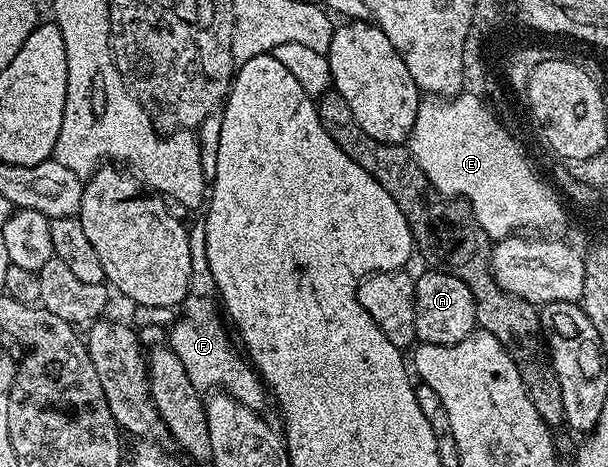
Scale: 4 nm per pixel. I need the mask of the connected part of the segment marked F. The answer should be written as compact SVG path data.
M196 223L196 226L191 226L188 229L188 238L190 239L190 267L192 268L190 292L182 306L184 314L173 323L172 329L170 327L167 344L182 361L182 367L186 367L186 375L190 377L190 383L196 390L227 391L235 401L241 401L246 407L257 411L263 410L263 405L269 404L269 394L256 370L238 352L217 302L213 298L213 302L208 298L216 293L216 284L214 275L210 275L210 259L206 259L206 227L204 224Z

